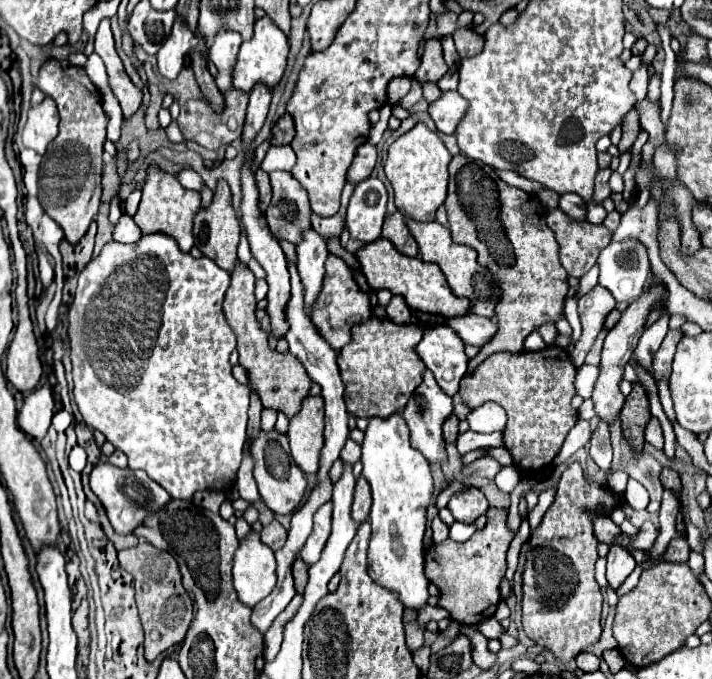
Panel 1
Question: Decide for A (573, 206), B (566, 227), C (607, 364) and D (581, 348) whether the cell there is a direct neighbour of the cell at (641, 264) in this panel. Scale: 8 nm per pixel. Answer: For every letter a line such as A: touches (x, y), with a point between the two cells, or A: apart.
A: apart
B: touches (602, 249)
C: touches (637, 297)
D: touches (608, 291)

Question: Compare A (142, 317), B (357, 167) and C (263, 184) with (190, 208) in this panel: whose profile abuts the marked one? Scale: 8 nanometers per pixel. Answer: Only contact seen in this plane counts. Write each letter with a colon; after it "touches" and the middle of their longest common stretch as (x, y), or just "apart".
A: touches (170, 237)
B: apart
C: apart

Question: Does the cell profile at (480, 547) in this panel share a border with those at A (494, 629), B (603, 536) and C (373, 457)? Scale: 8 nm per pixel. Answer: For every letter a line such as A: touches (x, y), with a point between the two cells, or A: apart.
A: touches (485, 619)
B: apart
C: touches (424, 568)

